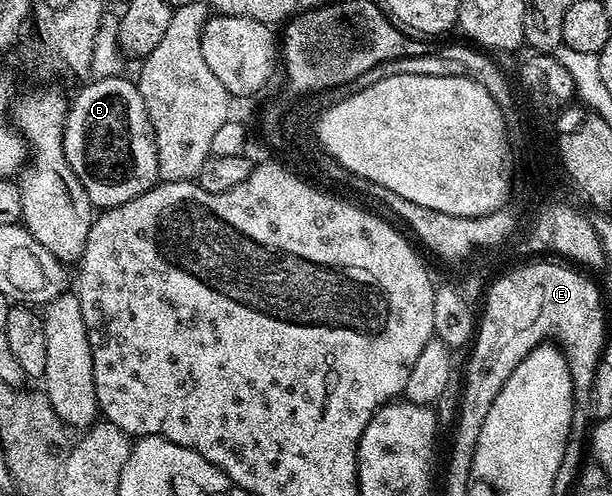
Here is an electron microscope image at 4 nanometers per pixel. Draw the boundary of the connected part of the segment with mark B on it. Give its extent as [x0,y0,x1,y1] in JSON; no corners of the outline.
[63,76,159,207]

